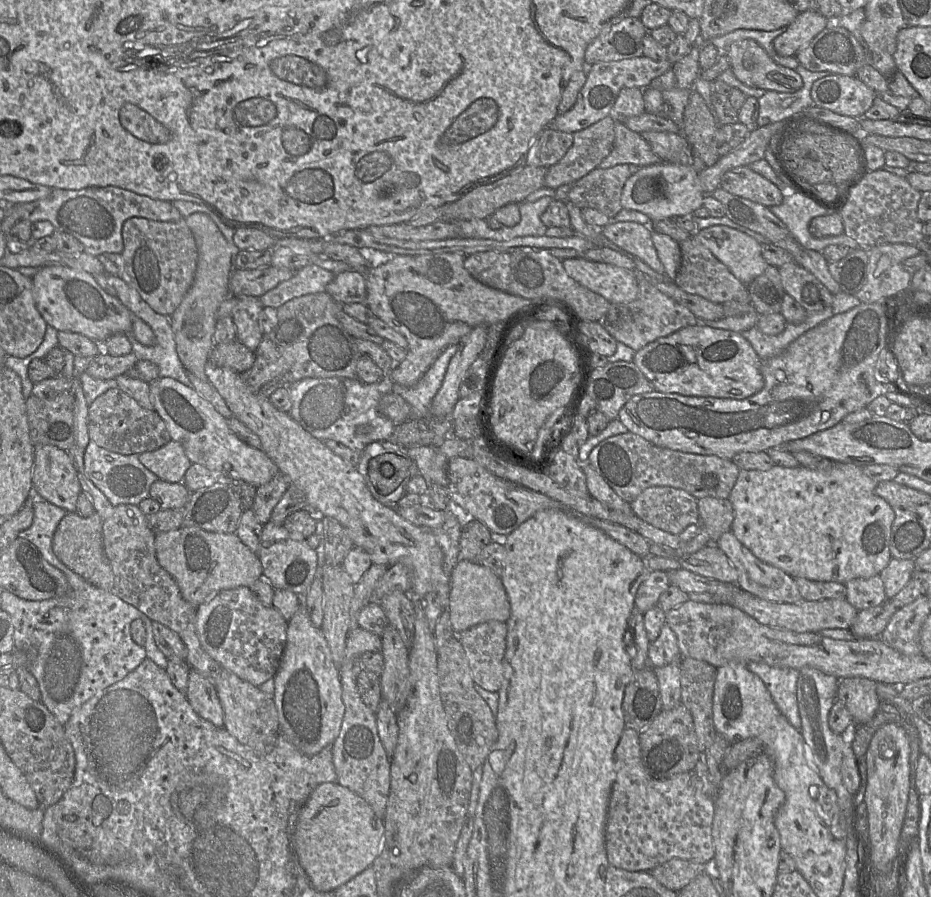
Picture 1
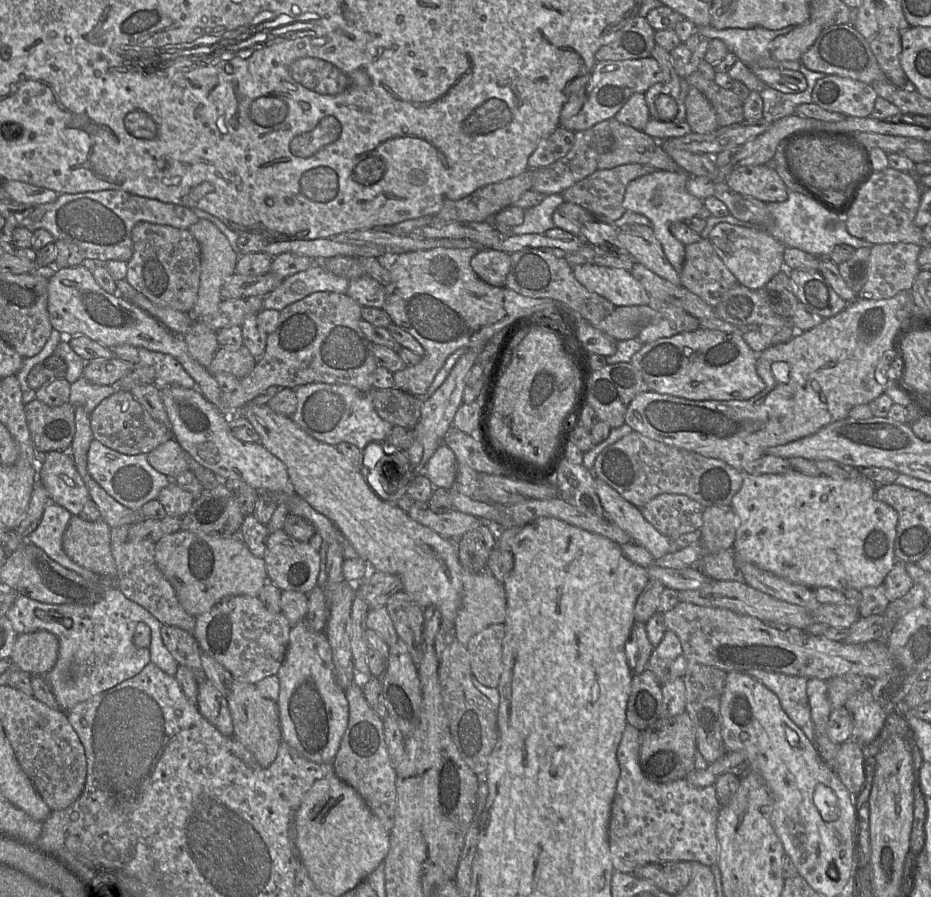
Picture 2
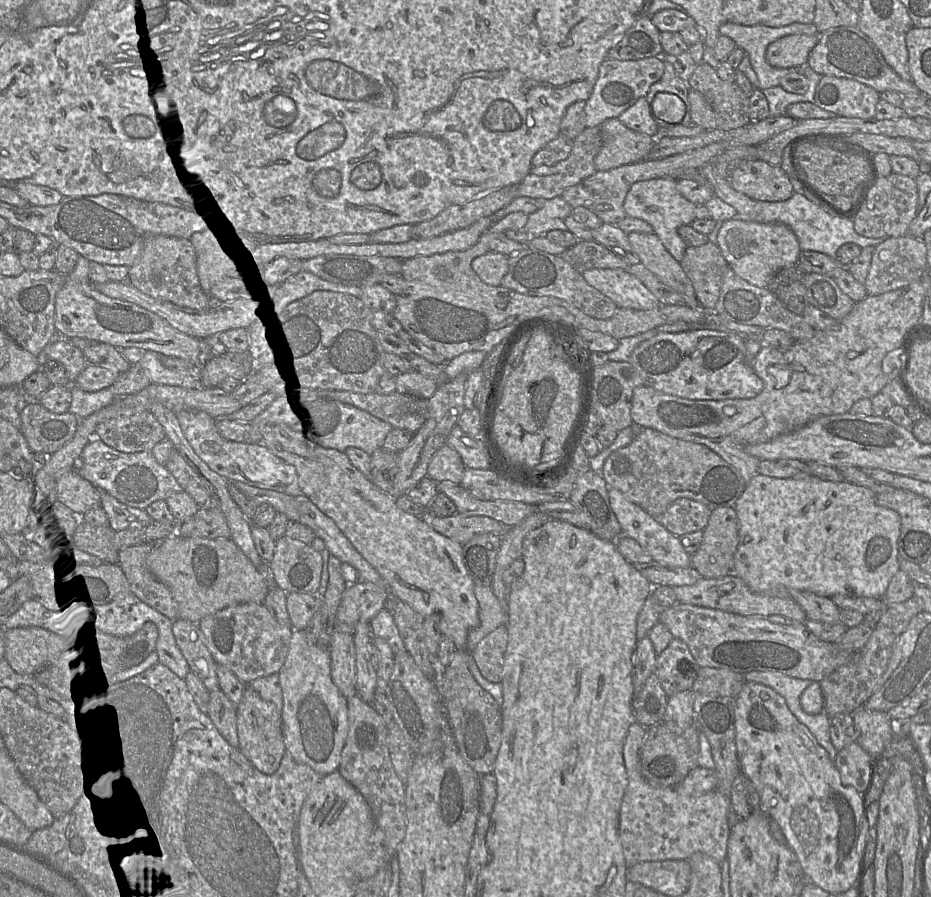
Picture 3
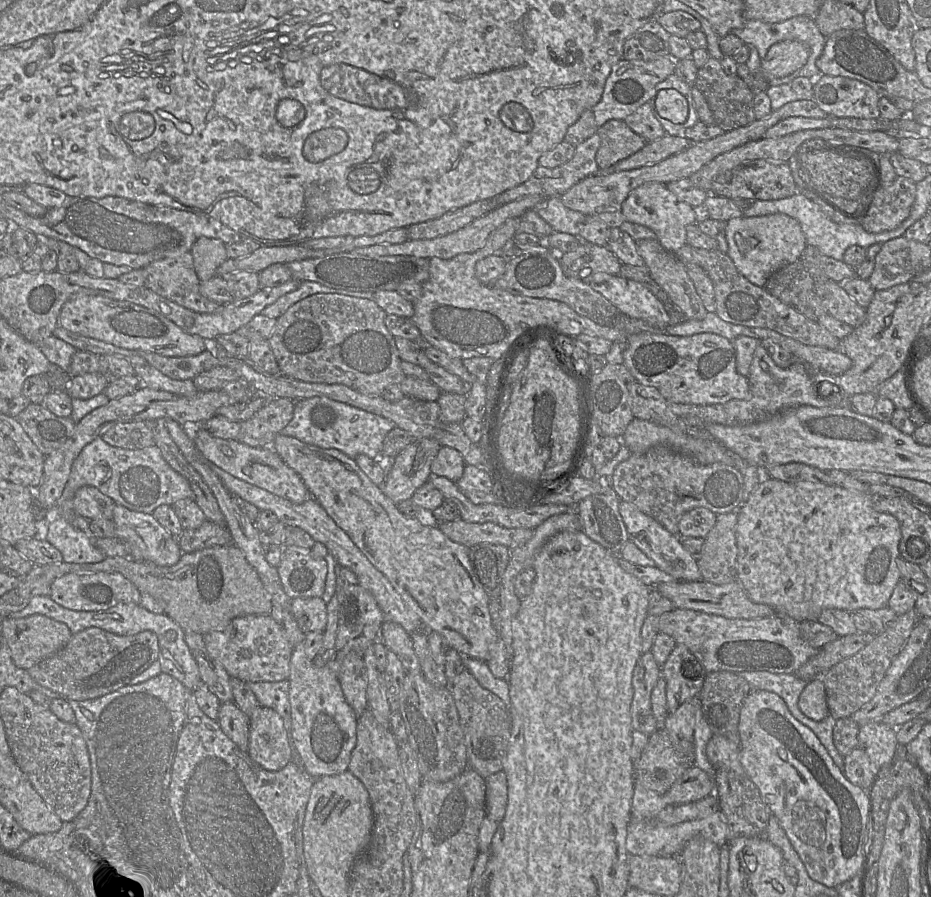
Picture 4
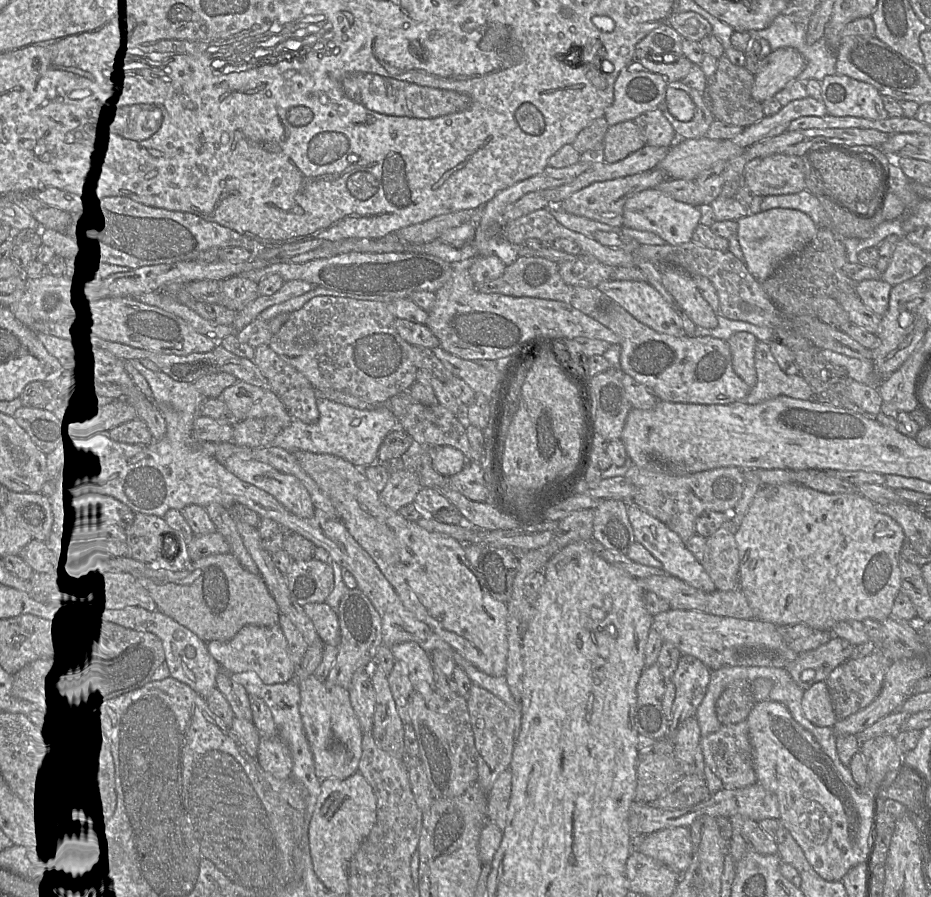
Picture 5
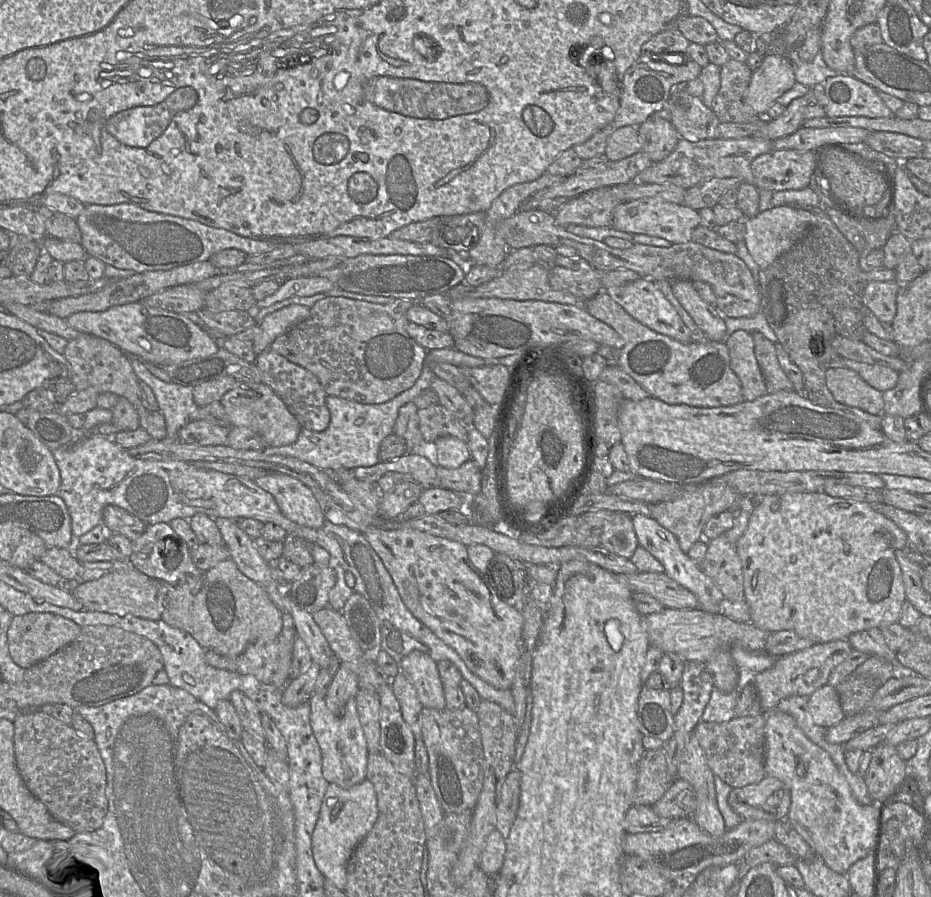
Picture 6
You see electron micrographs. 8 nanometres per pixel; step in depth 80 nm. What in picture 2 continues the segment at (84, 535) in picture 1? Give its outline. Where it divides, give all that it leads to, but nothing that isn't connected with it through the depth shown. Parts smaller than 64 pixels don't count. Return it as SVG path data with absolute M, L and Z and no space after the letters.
M72 515L63 534L62 545L72 561L100 575L103 581L116 584L117 570L111 552L110 530L102 518L90 522Z

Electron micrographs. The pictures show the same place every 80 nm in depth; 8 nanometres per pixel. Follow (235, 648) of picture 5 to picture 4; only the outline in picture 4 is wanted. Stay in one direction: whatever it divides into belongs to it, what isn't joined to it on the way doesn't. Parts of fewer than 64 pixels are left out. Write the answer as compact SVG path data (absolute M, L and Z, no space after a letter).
M271 615L236 617L224 630L204 634L204 641L209 655L220 662L231 677L245 682L277 682L289 677L293 648Z

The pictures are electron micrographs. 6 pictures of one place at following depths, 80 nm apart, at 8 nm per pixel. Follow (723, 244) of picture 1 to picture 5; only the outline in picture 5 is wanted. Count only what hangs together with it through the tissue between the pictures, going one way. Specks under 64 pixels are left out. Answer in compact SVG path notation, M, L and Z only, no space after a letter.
M774 208L749 214L738 221L737 239L749 273L758 281L766 280L776 267L787 258L801 252L814 238L817 226L810 216L786 208Z

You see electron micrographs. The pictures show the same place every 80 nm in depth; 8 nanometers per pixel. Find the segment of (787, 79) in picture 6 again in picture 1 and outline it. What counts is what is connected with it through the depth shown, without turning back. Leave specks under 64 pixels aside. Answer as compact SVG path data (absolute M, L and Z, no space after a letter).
M816 11L800 12L785 32L774 41L776 52L782 56L796 55L807 46L814 37L826 28L827 18Z

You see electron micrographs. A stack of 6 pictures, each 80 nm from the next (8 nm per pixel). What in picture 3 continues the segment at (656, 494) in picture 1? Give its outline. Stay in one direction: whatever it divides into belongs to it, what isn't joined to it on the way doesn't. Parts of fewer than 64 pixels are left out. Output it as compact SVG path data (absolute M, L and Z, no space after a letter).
M680 498L669 505L659 517L659 523L673 535L681 537L688 533L703 531L712 510L701 502Z

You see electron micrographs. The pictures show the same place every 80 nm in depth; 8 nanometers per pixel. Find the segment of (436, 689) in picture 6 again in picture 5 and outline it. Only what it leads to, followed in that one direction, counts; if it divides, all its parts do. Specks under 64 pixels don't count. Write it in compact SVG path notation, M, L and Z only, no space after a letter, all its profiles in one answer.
M402 642L390 649L394 658L407 667L414 690L421 693L435 690L434 665L429 653L416 642Z

